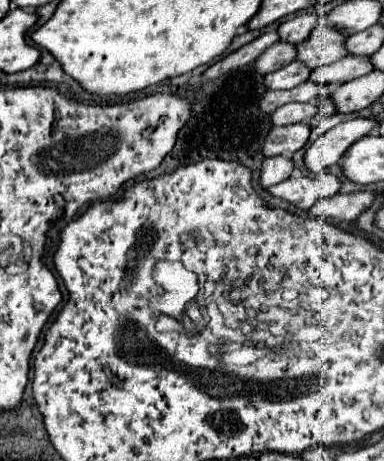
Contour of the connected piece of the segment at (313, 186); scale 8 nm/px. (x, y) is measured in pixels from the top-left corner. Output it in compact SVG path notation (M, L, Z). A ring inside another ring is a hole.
M330 172L320 176L302 176L302 178L288 178L280 184L268 188L268 192L280 200L286 200L300 210L310 210L312 204L320 198L328 198L336 194L340 188L340 180Z

